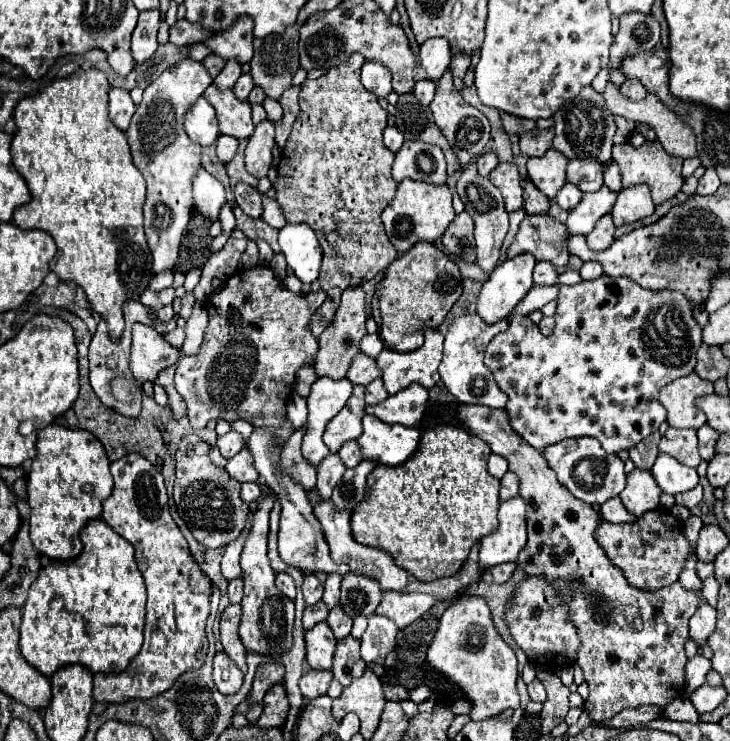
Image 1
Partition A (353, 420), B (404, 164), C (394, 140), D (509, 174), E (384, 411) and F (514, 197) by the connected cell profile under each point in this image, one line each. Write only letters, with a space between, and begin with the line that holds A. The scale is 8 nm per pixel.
A
B
C
D F
E

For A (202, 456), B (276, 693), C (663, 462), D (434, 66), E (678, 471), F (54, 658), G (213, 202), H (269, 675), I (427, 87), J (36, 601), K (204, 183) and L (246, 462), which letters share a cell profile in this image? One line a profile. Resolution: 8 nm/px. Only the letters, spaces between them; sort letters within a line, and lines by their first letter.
A
B
C E
D
F J
G K
H
I
L

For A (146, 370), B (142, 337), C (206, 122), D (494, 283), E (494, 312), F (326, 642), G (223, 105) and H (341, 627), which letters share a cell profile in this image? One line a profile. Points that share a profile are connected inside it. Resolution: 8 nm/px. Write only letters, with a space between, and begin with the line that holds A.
A B
C
D E
F
G
H

